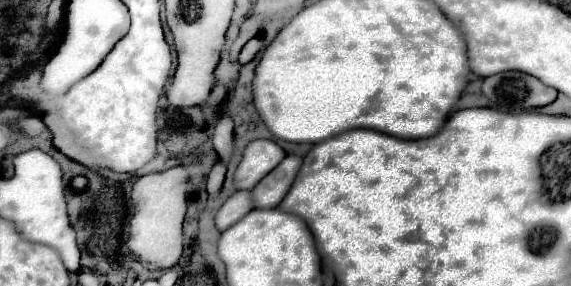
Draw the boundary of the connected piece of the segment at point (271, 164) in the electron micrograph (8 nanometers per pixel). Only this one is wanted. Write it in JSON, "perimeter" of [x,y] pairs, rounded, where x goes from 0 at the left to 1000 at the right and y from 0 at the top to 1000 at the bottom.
{"perimeter":[[[468,486],[440,493],[429,514],[426,556],[412,598],[412,647],[415,661],[443,661],[468,605],[475,605],[499,549],[499,528]]]}

